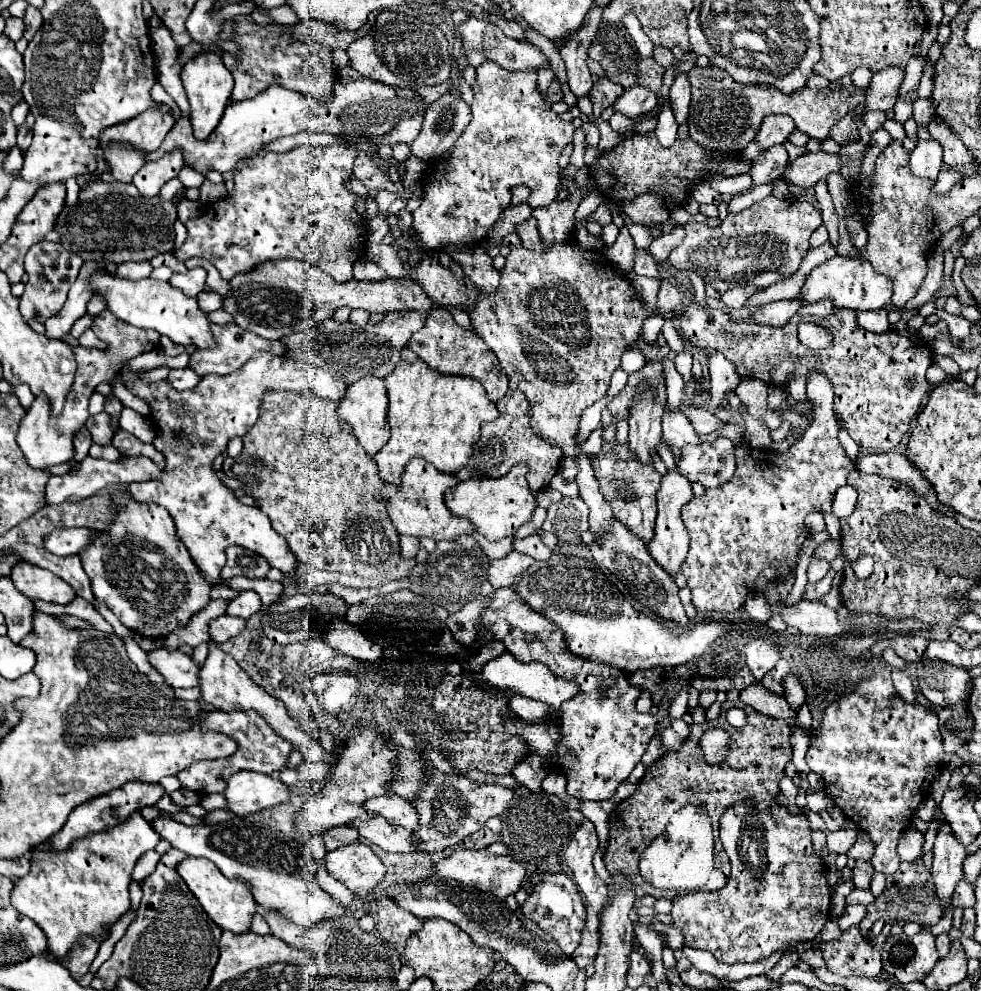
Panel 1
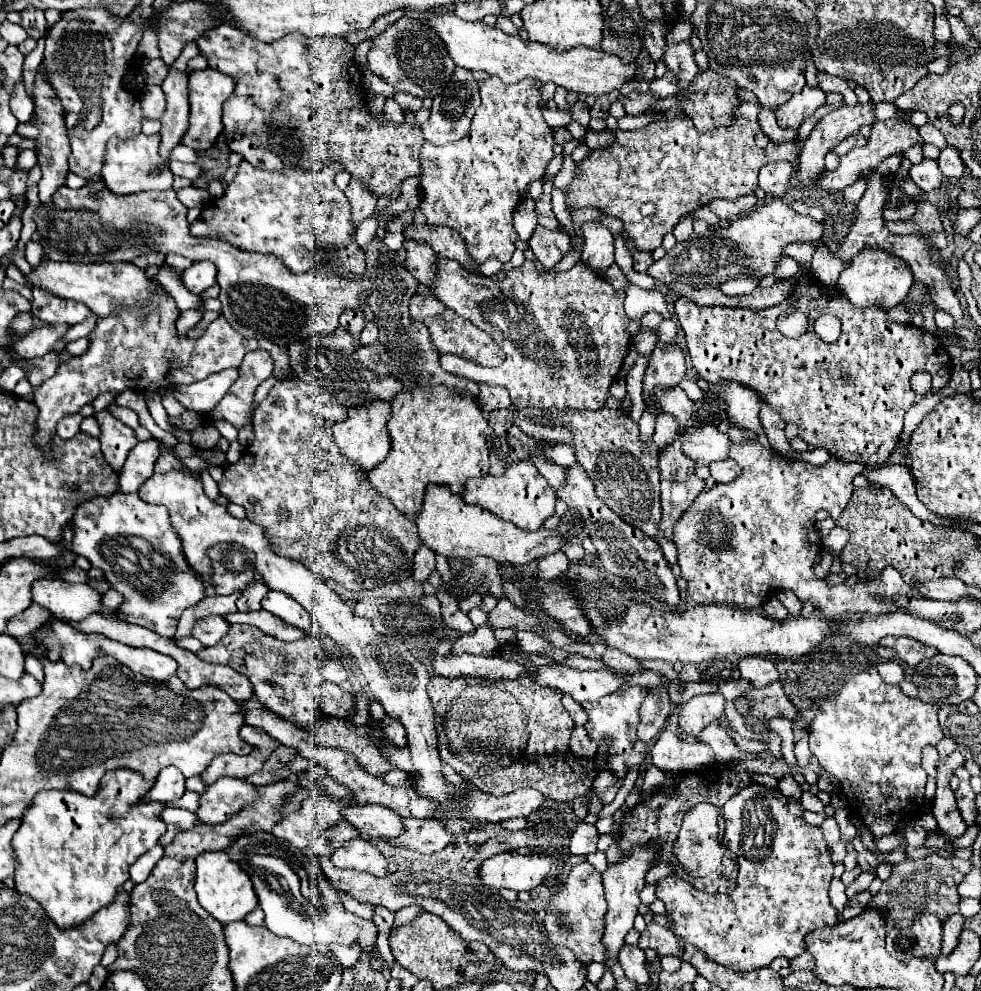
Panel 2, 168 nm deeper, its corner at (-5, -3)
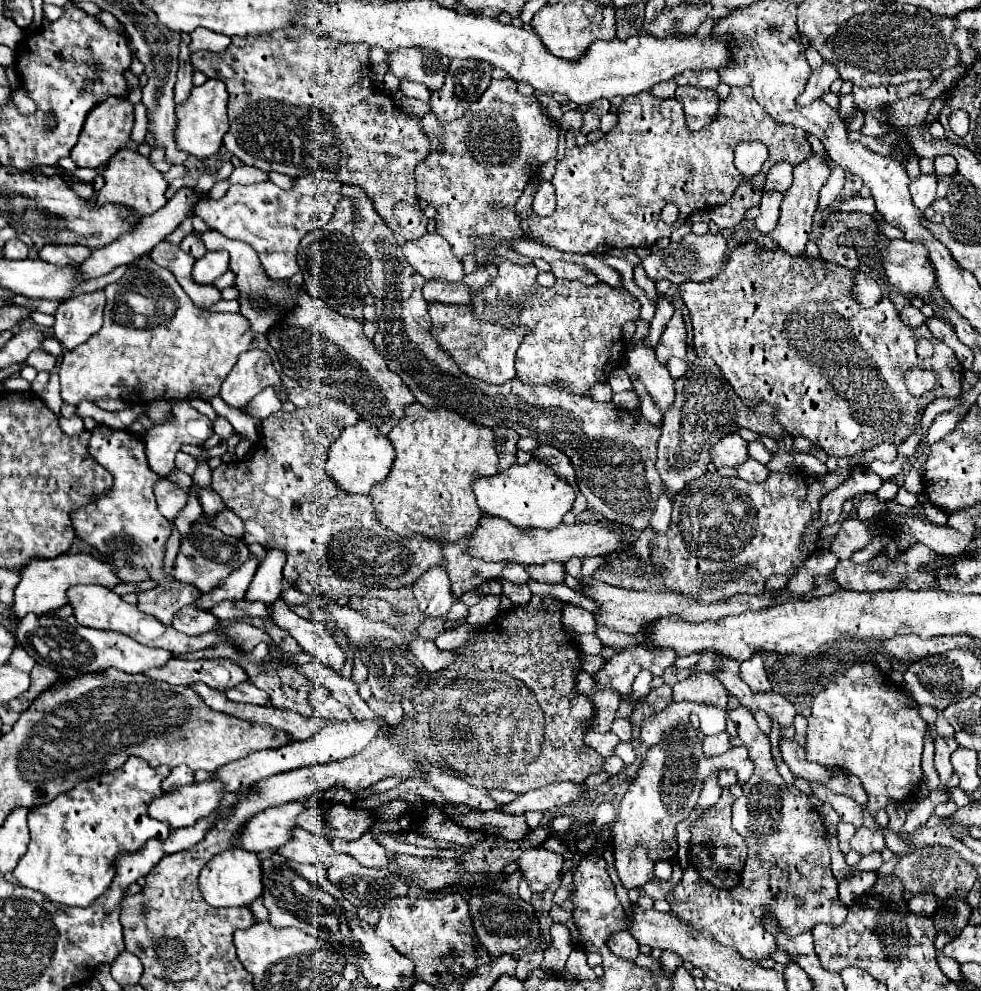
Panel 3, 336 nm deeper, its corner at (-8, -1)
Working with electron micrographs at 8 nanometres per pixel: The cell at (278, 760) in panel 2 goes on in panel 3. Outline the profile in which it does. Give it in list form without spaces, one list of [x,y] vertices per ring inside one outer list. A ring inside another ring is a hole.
[[[346,721],[346,723],[330,723],[328,727],[320,729],[312,739],[308,741],[292,741],[280,749],[266,749],[266,751],[256,751],[250,753],[238,761],[232,761],[224,767],[220,767],[218,771],[210,773],[210,771],[198,771],[196,773],[196,781],[222,781],[224,783],[224,791],[226,793],[236,793],[240,789],[250,787],[252,783],[278,775],[278,773],[286,773],[292,769],[300,769],[306,765],[318,765],[330,763],[330,761],[338,761],[338,759],[346,759],[350,755],[356,755],[358,751],[362,751],[362,747],[366,747],[376,733],[382,729],[382,723],[376,721]]]

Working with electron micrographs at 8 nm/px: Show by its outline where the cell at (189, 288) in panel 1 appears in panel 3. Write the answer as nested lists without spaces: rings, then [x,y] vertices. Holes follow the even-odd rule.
[[[206,251],[206,255],[194,263],[192,277],[196,283],[206,285],[212,283],[222,273],[226,273],[228,265],[230,265],[230,257],[226,251]]]

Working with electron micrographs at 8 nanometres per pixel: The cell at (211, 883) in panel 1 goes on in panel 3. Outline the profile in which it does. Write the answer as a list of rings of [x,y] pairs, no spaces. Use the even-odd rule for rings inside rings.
[[[230,849],[214,855],[198,877],[198,889],[204,901],[212,907],[246,907],[262,895],[262,861],[256,853]]]

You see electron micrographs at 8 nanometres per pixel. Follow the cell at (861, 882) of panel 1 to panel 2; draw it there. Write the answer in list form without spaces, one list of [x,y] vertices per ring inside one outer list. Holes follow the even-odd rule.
[[[859,837],[853,839],[853,847],[855,847],[857,855],[859,855],[857,859],[859,859],[859,867],[861,867],[861,871],[875,871],[877,865],[879,865],[879,859],[877,859],[867,847],[863,847],[863,843],[859,841]]]

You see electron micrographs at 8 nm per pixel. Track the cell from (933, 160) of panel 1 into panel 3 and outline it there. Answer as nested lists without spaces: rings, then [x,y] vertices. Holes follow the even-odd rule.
[[[920,175],[910,181],[910,195],[914,207],[924,211],[926,207],[932,205],[932,201],[936,199],[936,181],[938,181],[936,175]]]

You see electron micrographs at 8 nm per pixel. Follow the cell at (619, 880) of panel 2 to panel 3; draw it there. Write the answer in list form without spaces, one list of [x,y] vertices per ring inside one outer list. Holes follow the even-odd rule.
[[[680,723],[678,731],[672,731],[656,747],[650,747],[636,771],[634,781],[630,783],[616,819],[608,825],[616,871],[626,889],[642,887],[654,879],[654,865],[660,859],[672,859],[678,851],[676,845],[676,825],[684,821],[694,809],[702,783],[708,775],[722,769],[728,761],[730,769],[738,771],[738,781],[744,783],[752,775],[752,763],[748,749],[744,745],[730,749],[720,757],[706,757],[702,753],[702,743],[696,739],[698,733],[692,723]]]

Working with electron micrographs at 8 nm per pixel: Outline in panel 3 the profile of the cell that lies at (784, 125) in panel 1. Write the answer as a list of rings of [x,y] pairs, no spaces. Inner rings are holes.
[[[824,61],[822,67],[812,69],[810,79],[808,79],[806,87],[804,87],[804,93],[798,97],[798,105],[810,105],[814,99],[818,99],[824,93],[828,93],[830,91],[830,85],[836,79],[840,79],[840,73],[838,73],[836,65],[832,65],[828,61]]]

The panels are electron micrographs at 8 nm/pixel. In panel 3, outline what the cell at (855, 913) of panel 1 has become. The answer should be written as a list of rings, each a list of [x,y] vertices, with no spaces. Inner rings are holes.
[[[852,871],[852,875],[842,877],[838,881],[838,895],[842,903],[848,907],[858,899],[858,895],[864,895],[870,889],[870,883],[874,883],[876,873],[874,871]]]

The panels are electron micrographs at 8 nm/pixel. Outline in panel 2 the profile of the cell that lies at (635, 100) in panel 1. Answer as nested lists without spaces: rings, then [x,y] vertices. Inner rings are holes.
[[[667,71],[663,77],[659,77],[659,79],[655,79],[655,81],[651,83],[649,93],[651,93],[653,97],[663,99],[663,97],[673,95],[675,89],[677,89],[677,79],[675,79],[675,75],[673,75],[671,71]]]

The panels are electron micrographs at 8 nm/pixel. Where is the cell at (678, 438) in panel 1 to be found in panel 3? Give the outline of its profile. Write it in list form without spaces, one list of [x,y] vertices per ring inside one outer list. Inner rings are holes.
[[[726,435],[710,451],[712,463],[716,467],[738,467],[748,459],[748,443],[738,435]]]

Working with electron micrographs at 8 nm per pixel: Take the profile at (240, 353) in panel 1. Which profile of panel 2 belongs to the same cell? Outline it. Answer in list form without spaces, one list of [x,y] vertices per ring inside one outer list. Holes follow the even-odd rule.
[[[165,291],[165,297],[167,297],[167,305],[163,305],[163,309],[123,309],[123,313],[115,313],[115,317],[99,319],[97,327],[89,335],[89,339],[91,339],[89,349],[83,355],[79,355],[79,357],[63,361],[53,377],[49,377],[47,381],[43,381],[39,387],[33,389],[35,405],[39,407],[37,429],[35,429],[35,435],[33,435],[33,443],[43,453],[45,459],[55,461],[55,455],[53,455],[53,437],[57,435],[57,423],[63,417],[71,415],[71,413],[79,413],[83,405],[91,403],[103,391],[121,393],[125,389],[138,389],[138,391],[143,392],[145,387],[167,387],[171,383],[193,383],[193,381],[205,379],[205,377],[223,371],[223,369],[238,369],[243,361],[243,357],[249,351],[255,351],[255,349],[269,351],[271,357],[275,359],[275,377],[285,379],[287,369],[289,369],[287,347],[281,347],[281,345],[275,345],[275,343],[263,341],[263,339],[247,339],[241,333],[237,333],[225,321],[223,315],[219,315],[207,327],[207,331],[205,331],[205,335],[201,339],[197,339],[197,341],[189,341],[187,337],[179,339],[177,331],[175,331],[175,313],[179,313],[179,309],[177,309],[175,301],[167,295],[167,291]]]

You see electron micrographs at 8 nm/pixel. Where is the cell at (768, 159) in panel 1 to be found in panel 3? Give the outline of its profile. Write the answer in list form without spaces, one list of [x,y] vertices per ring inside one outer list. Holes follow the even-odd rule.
[[[776,163],[764,181],[764,191],[778,191],[786,193],[792,185],[792,167],[788,163]]]

